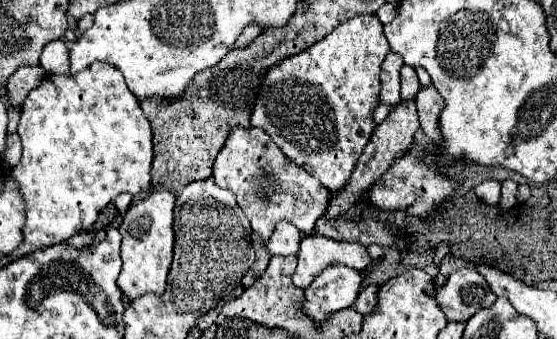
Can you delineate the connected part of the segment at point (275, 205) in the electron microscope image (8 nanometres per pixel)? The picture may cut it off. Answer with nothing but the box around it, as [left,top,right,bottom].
[213,128,329,246]

